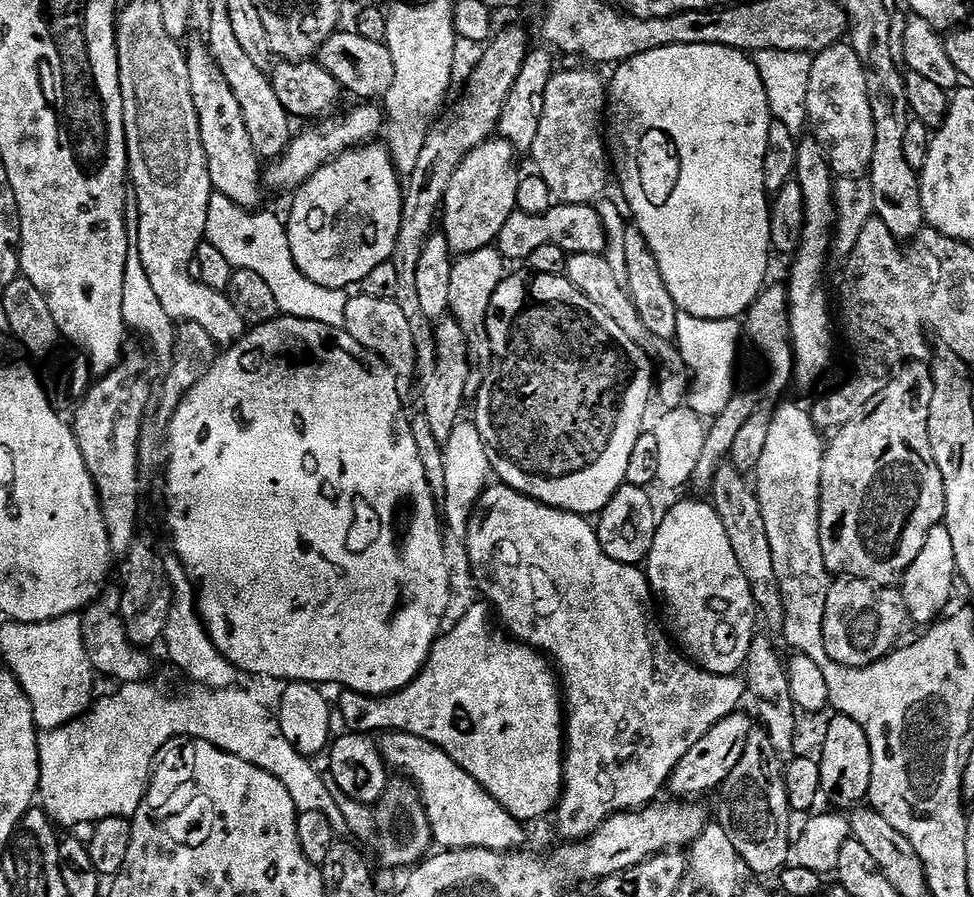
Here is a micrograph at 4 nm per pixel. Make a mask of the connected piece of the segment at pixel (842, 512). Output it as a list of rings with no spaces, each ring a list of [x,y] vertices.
[[[909,362],[897,371],[888,384],[862,409],[862,414],[831,437],[827,445],[824,461],[822,462],[822,482],[820,483],[820,541],[822,542],[822,558],[826,562],[829,573],[840,578],[853,580],[866,580],[877,586],[896,586],[901,583],[914,558],[918,558],[922,546],[926,546],[926,534],[930,534],[932,528],[941,527],[944,511],[946,510],[946,490],[942,486],[942,474],[934,462],[934,450],[930,446],[930,402],[934,398],[934,382],[932,370],[927,363]]]

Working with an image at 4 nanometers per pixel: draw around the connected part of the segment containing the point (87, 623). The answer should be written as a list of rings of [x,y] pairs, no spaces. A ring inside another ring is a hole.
[[[105,587],[99,598],[92,601],[82,613],[82,642],[86,646],[86,654],[92,663],[93,673],[109,676],[112,680],[120,680],[121,685],[138,684],[149,679],[152,672],[152,660],[143,647],[130,642],[126,634],[126,622],[122,618],[121,589]]]

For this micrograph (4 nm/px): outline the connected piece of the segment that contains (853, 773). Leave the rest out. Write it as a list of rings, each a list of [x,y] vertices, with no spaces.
[[[839,714],[833,717],[828,724],[828,729],[824,732],[824,749],[818,753],[820,790],[823,799],[825,801],[828,799],[836,807],[833,809],[852,810],[863,805],[868,799],[870,774],[872,773],[870,742],[866,738],[866,730],[862,730],[858,722]]]

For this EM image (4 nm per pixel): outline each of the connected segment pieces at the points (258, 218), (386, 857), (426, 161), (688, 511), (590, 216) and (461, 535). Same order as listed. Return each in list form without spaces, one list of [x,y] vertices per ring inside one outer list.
[[[213,191],[210,206],[206,210],[206,243],[215,246],[225,256],[226,262],[230,262],[232,269],[254,270],[254,274],[259,274],[266,286],[270,286],[283,315],[322,322],[322,326],[331,328],[343,328],[349,293],[342,288],[327,288],[318,286],[318,282],[310,282],[310,278],[298,270],[294,254],[290,254],[290,238],[285,221],[281,217],[279,220],[272,212],[264,211],[239,208],[230,202],[230,198]]]
[[[389,779],[383,800],[375,805],[378,839],[374,847],[380,851],[380,860],[386,867],[408,870],[429,855],[428,847],[433,847],[434,841],[430,830],[430,818],[424,809],[420,791],[416,789],[411,779],[399,779]]]
[[[504,28],[488,40],[476,69],[468,76],[468,89],[456,108],[456,113],[448,120],[448,125],[439,132],[429,132],[422,146],[422,154],[418,154],[418,166],[414,166],[414,174],[406,177],[404,188],[404,205],[402,206],[402,226],[398,230],[398,242],[394,253],[394,263],[398,272],[398,298],[403,314],[413,331],[417,352],[417,365],[424,368],[435,367],[438,359],[438,345],[433,323],[424,316],[417,293],[418,262],[422,259],[422,250],[426,250],[426,242],[434,235],[438,217],[441,215],[446,190],[450,190],[450,182],[454,174],[458,174],[458,166],[466,162],[466,158],[478,146],[493,139],[497,135],[499,116],[503,104],[510,94],[511,87],[522,71],[523,63],[530,51],[530,43],[520,28]]]
[[[684,500],[681,504],[674,505],[665,516],[663,513],[659,517],[652,549],[648,551],[646,575],[648,583],[652,585],[653,593],[658,597],[659,603],[660,600],[664,603],[664,612],[668,615],[668,624],[666,620],[667,631],[670,633],[671,639],[682,649],[683,655],[691,660],[696,667],[702,668],[706,672],[713,672],[715,676],[737,675],[745,667],[751,642],[753,637],[757,635],[756,620],[758,624],[758,613],[754,598],[750,594],[750,582],[746,582],[746,574],[742,574],[742,566],[738,566],[738,558],[734,558],[734,549],[730,546],[730,538],[726,538],[726,526],[722,526],[722,518],[718,518],[718,514],[711,503],[699,504],[696,500]]]
[[[557,203],[555,206],[550,207],[548,210],[546,210],[545,213],[542,214],[534,214],[533,216],[530,215],[530,213],[524,213],[522,211],[515,211],[513,212],[512,216],[510,218],[506,218],[506,226],[502,226],[502,230],[498,235],[496,235],[496,242],[495,247],[500,249],[500,253],[504,255],[505,261],[512,262],[512,260],[520,260],[520,262],[527,261],[528,256],[530,254],[534,254],[534,250],[538,250],[538,246],[550,246],[553,244],[554,246],[558,246],[562,251],[569,253],[571,255],[594,255],[594,254],[600,254],[607,249],[608,246],[608,235],[606,234],[606,230],[602,226],[602,218],[600,217],[599,211],[593,205],[591,204],[562,204]]]
[[[461,422],[456,425],[454,434],[446,441],[444,447],[444,461],[446,462],[446,498],[442,502],[442,520],[451,535],[453,532],[458,539],[467,541],[470,536],[472,514],[476,511],[494,476],[488,451],[482,442],[482,434],[478,434],[475,423]]]

